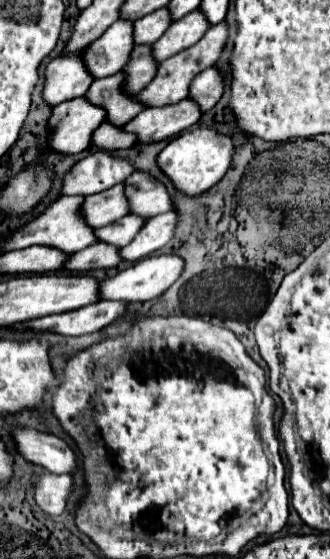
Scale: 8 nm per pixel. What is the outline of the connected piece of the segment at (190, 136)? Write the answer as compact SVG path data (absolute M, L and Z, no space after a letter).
M196 128L174 136L168 146L158 154L158 166L162 172L174 182L174 186L190 196L200 194L212 188L232 164L232 156L236 152L234 140L226 134L220 134L212 128Z

